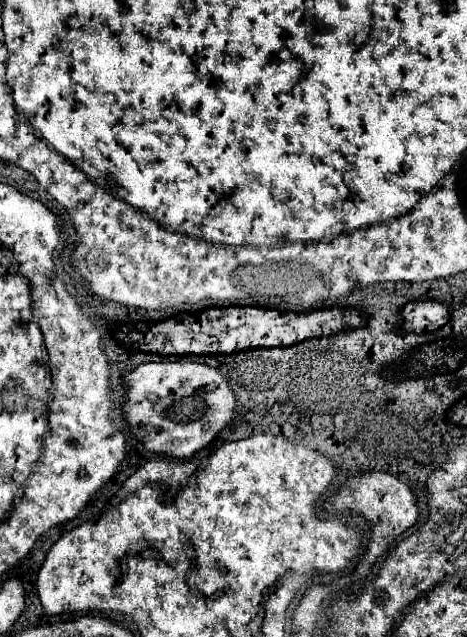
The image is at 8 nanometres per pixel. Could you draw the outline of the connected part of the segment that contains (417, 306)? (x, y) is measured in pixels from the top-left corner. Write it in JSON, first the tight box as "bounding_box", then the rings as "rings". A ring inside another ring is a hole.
{"bounding_box":[403,300,451,334],"rings":[[[413,300],[403,310],[403,326],[415,334],[435,332],[451,318],[451,306],[441,300]]]}

